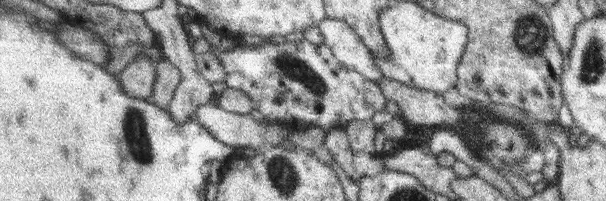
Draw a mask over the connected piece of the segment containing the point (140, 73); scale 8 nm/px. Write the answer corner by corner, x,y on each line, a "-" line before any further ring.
139,53
133,62
124,66
118,79
129,96
150,99
157,81
157,62

